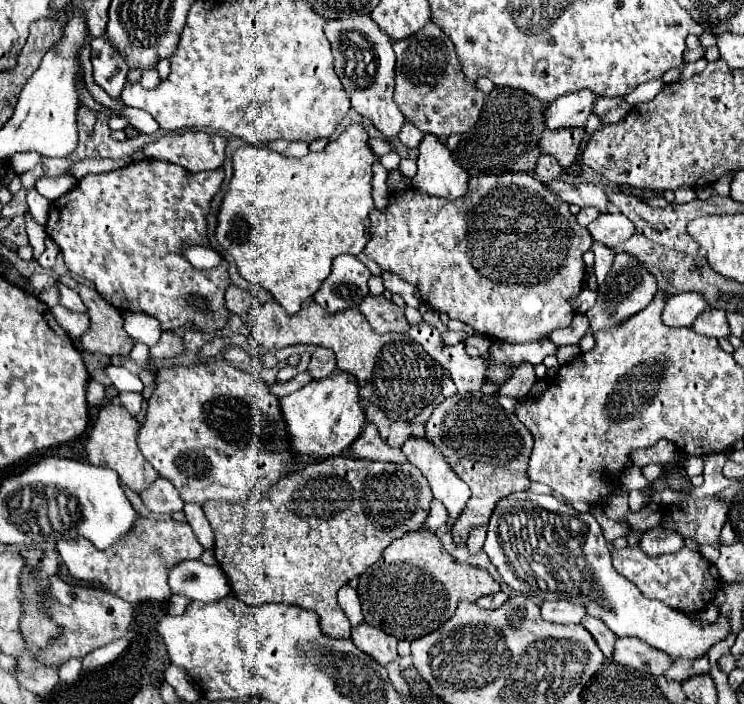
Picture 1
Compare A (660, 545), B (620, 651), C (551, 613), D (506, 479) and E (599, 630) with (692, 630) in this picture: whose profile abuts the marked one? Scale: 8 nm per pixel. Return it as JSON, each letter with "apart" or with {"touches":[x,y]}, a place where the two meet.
{"A":"apart","B":{"touches":[648,644]},"C":{"touches":[567,602]},"D":{"touches":[501,499]},"E":{"touches":[603,623]}}

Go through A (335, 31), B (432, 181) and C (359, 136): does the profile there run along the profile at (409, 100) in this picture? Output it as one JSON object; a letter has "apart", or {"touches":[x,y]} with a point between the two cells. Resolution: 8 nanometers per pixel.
{"A":{"touches":[394,83]},"B":{"touches":[432,134]},"C":"apart"}

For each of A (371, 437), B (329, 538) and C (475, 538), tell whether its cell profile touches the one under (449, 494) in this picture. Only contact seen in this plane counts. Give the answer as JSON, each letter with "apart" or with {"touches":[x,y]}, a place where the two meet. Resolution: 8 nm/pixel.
{"A":{"touches":[404,454]},"B":{"touches":[423,476]},"C":"apart"}

